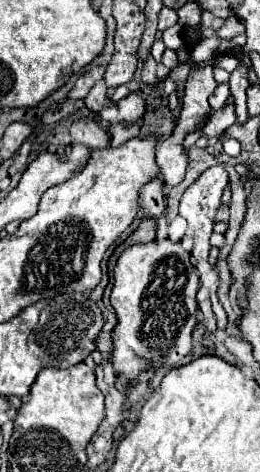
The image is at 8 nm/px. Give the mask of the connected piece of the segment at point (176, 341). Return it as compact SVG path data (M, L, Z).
M165 238L133 244L119 256L115 266L115 286L111 292L111 304L117 310L119 320L113 330L113 370L117 376L123 376L125 382L133 382L149 366L175 364L191 350L191 332L197 324L197 288L197 270L189 260L189 252L181 248L181 242Z

